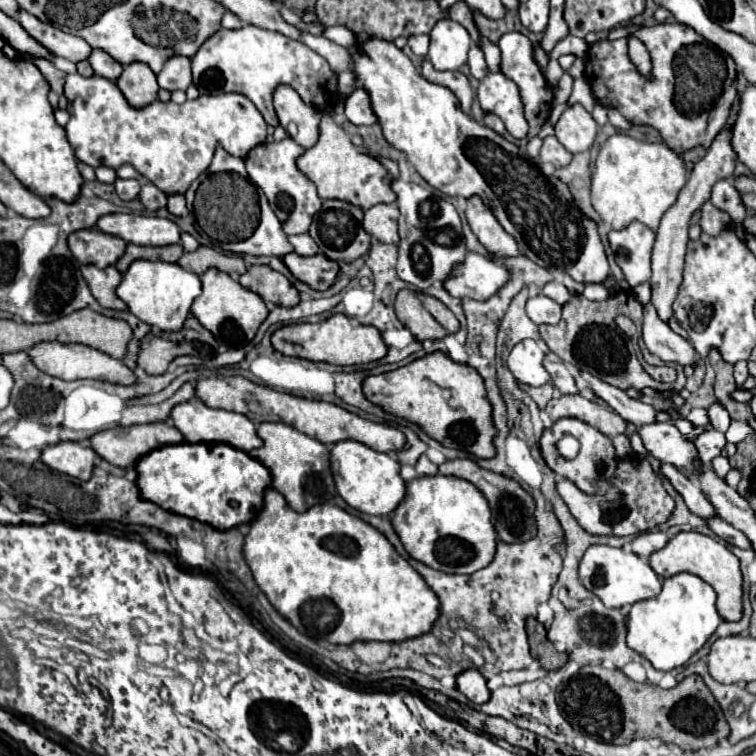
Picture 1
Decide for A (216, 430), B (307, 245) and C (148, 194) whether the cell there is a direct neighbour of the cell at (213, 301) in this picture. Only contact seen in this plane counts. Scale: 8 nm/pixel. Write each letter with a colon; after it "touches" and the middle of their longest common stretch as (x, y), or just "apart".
A: apart
B: apart
C: apart

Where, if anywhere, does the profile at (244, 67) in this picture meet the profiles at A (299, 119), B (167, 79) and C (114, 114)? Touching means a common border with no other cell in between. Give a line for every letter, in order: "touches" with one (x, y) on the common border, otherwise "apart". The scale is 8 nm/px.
A: touches (297, 93)
B: touches (191, 70)
C: touches (244, 96)

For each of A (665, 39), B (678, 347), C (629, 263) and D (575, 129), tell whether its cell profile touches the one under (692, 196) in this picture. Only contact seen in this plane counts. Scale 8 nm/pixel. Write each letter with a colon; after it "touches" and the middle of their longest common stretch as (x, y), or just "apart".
A: touches (714, 138)
B: touches (657, 313)
C: touches (651, 256)
D: apart

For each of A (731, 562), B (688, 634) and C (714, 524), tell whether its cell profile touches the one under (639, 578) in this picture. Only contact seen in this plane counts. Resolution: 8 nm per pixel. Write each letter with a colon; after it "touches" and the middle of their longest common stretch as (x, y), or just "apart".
A: touches (653, 570)
B: touches (646, 598)
C: apart

